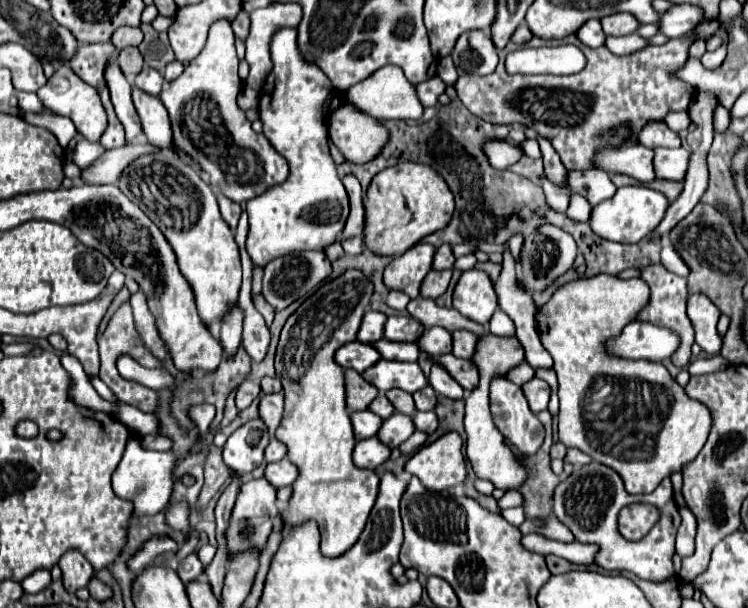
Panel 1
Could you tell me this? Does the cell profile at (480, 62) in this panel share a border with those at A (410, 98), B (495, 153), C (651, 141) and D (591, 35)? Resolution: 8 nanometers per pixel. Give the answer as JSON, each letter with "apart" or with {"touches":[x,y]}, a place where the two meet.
{"A":"apart","B":"apart","C":{"touches":[486,74]},"D":"apart"}

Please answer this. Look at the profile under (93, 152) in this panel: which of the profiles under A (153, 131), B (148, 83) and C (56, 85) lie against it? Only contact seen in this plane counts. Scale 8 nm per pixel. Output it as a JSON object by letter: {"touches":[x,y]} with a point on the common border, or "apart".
{"A":"apart","B":"apart","C":{"touches":[87,138]}}

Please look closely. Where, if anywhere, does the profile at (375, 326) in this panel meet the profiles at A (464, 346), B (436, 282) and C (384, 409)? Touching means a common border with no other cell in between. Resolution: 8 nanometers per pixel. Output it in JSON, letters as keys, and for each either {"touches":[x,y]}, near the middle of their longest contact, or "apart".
{"A":"apart","B":"apart","C":"apart"}

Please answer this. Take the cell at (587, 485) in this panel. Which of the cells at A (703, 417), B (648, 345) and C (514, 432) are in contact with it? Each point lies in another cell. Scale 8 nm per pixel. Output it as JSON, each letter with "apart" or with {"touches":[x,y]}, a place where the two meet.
{"A":{"touches":[622,480]},"B":"apart","C":"apart"}

